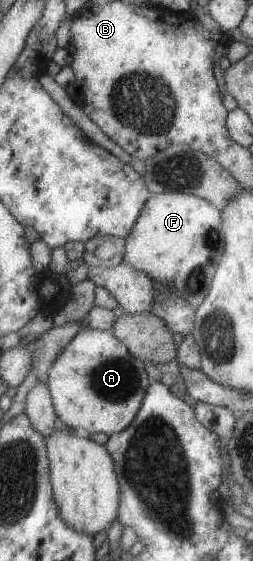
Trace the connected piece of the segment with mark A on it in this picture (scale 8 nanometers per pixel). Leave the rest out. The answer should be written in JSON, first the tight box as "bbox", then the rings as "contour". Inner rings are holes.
{"bbox":[47,328,151,436],"contour":[[[88,328],[60,353],[50,368],[47,385],[58,421],[81,433],[102,432],[110,436],[132,424],[151,381],[145,362],[134,358],[112,330]]]}

